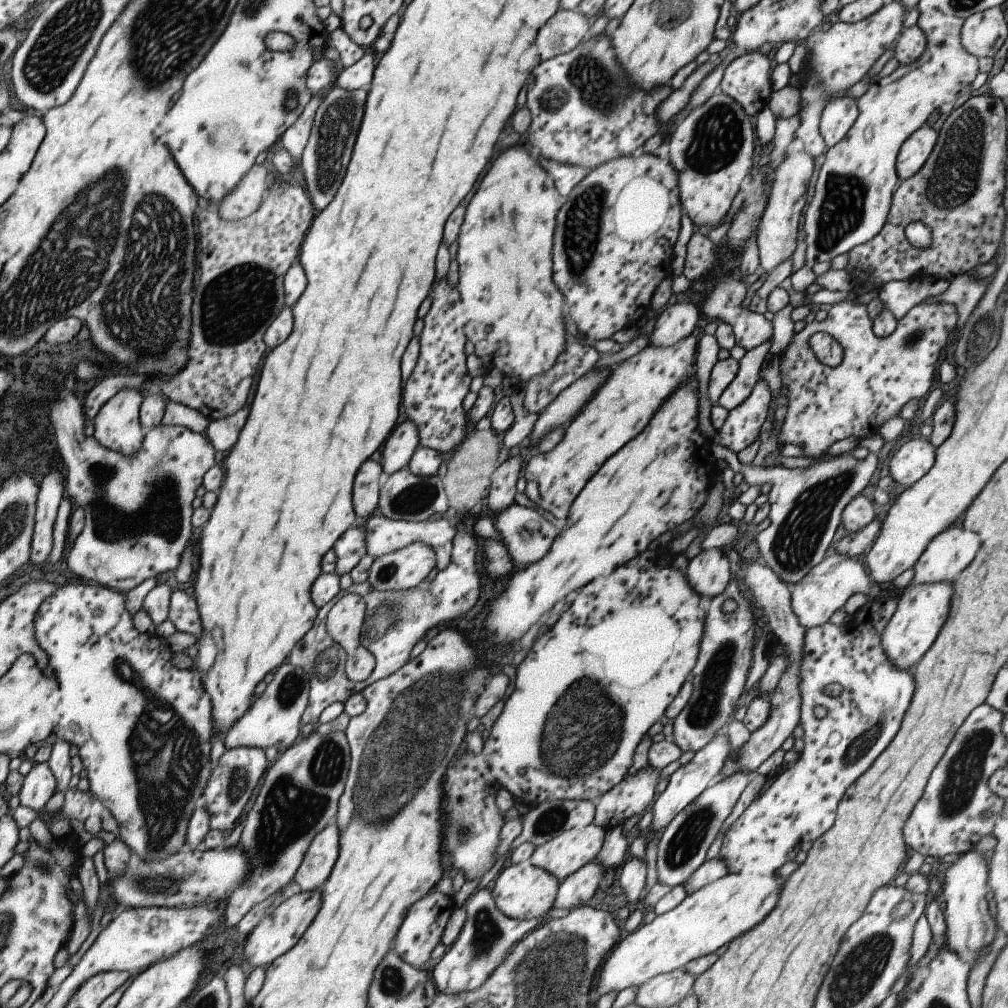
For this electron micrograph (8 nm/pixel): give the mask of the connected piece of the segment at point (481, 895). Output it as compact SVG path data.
M483 887L462 902L465 910L465 920L456 939L447 947L439 962L431 972L434 988L437 993L454 995L473 990L481 986L483 981L494 971L506 957L505 952L529 934L539 924L543 924L540 917L536 919L517 920L503 916L495 908L490 890Z

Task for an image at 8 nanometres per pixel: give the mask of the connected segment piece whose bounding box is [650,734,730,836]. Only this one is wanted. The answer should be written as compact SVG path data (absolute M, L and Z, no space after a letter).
M726 734L715 735L702 749L694 753L687 764L679 765L668 778L663 792L657 794L651 804L652 821L650 829L656 836L684 806L687 806L705 787L709 787L719 776L721 767L730 751Z

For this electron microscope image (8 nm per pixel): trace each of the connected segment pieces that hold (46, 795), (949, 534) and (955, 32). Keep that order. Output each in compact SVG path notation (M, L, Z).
M48 762L35 763L22 778L18 790L20 805L39 811L44 808L55 790L55 774L52 773Z
M953 525L947 527L929 540L915 561L913 579L907 586L955 580L961 574L961 570L973 560L977 548L979 548L979 540L977 540L977 534L973 530L965 530L965 528Z
M926 7L918 15L916 25L922 30L926 43L923 52L913 61L898 65L882 78L874 75L866 92L856 100L858 115L847 134L828 148L824 162L818 172L813 197L803 214L805 231L804 262L827 262L854 246L866 243L884 225L893 192L898 185L895 163L901 143L917 130L935 108L944 102L970 91L969 85L978 73L978 58L969 54L960 43L960 28L964 19L943 14L943 11Z

